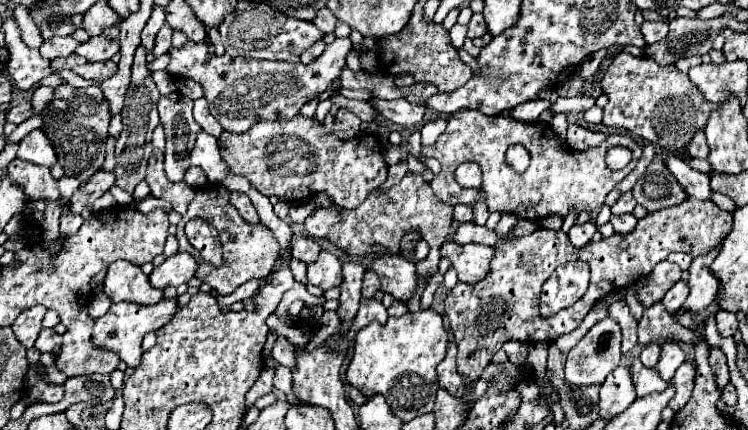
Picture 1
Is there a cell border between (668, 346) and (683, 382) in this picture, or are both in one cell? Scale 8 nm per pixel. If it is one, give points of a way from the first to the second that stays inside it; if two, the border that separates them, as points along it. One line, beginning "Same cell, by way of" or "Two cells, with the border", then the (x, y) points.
Two cells, with the border (671, 383), (672, 378), (674, 378), (674, 374), (676, 373), (676, 370), (678, 370), (678, 368), (685, 361)

